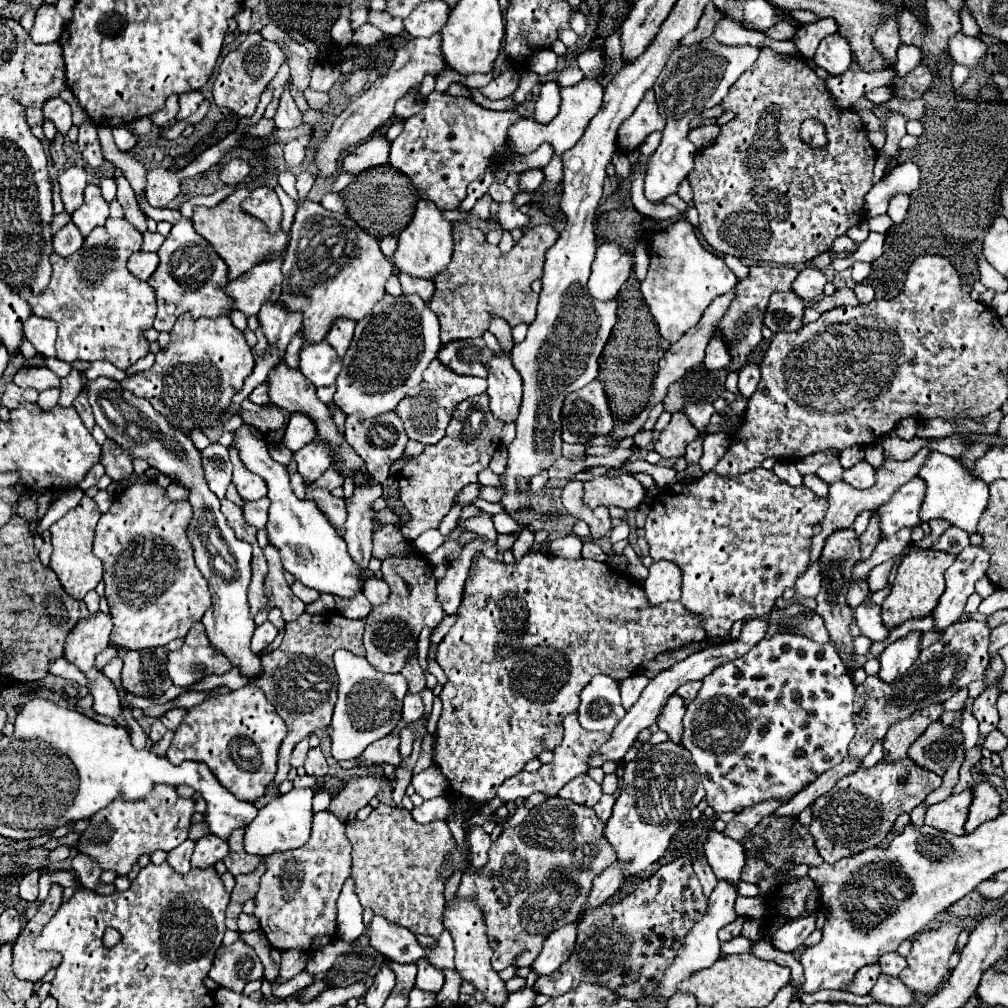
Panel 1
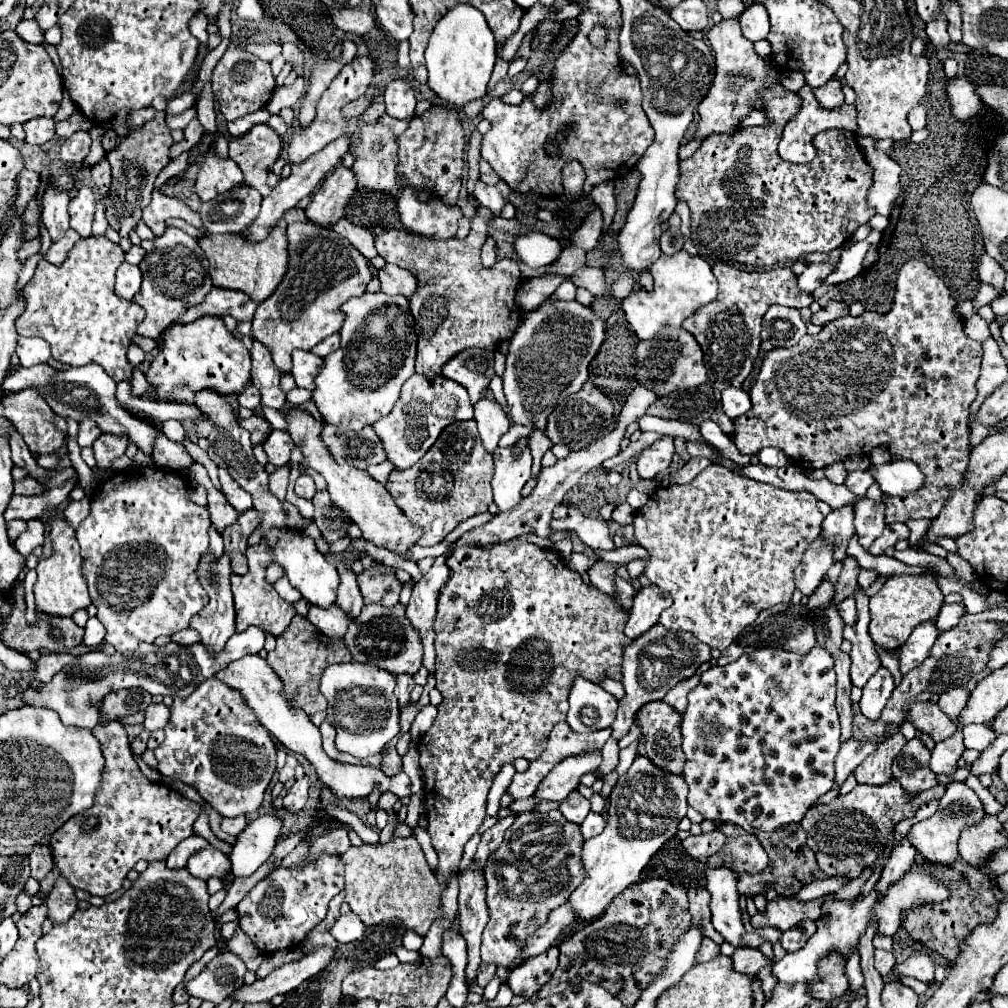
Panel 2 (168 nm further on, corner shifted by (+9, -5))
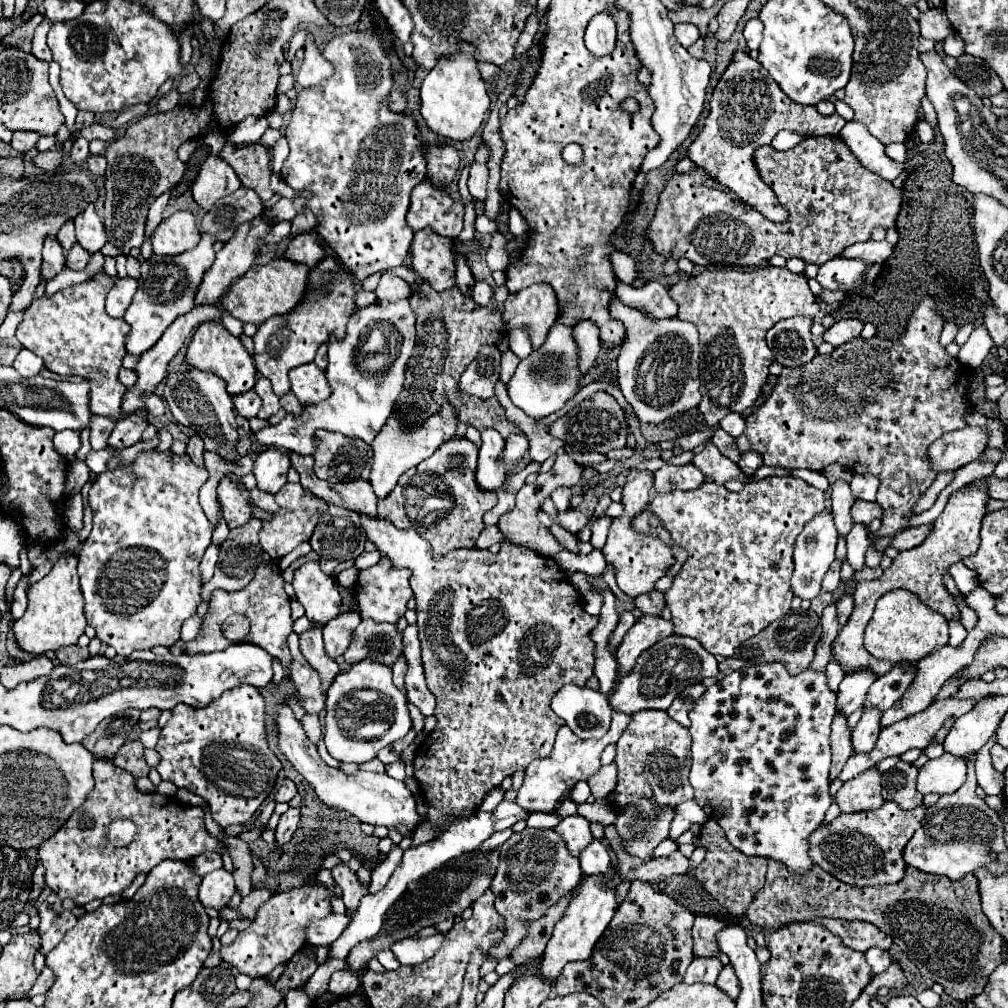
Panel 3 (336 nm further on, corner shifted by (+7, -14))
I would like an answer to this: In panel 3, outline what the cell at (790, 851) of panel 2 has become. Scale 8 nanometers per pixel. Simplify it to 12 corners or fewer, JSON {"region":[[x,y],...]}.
{"region":[[768,860],[746,918],[878,926],[966,1002],[1002,962],[978,878],[856,888]]}

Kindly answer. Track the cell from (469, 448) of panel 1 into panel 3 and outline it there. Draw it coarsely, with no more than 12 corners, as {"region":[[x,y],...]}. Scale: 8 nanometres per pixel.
{"region":[[444,442],[402,474],[378,518],[438,554],[474,548],[496,492],[478,448]]}

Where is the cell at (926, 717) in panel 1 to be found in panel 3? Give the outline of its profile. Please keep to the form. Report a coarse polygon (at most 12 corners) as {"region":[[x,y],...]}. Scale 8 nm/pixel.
{"region":[[870,768],[834,796],[846,814],[884,804],[880,772]]}

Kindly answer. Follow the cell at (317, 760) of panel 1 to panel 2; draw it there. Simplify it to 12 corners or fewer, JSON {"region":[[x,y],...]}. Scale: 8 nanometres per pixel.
{"region":[[310,777],[298,779],[284,795],[288,811],[300,811],[306,805]]}

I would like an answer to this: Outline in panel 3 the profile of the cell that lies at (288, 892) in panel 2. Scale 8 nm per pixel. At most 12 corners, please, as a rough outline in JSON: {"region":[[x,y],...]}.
{"region":[[320,884],[274,894],[220,958],[268,976],[332,908]]}

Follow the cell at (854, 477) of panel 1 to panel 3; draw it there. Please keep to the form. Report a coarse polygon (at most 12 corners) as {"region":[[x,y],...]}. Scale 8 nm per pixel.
{"region":[[854,474],[850,488],[860,500],[876,500],[878,478]]}

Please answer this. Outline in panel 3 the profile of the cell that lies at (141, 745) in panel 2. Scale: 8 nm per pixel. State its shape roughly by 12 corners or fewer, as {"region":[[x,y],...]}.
{"region":[[140,740],[126,742],[114,764],[134,778],[148,776]]}

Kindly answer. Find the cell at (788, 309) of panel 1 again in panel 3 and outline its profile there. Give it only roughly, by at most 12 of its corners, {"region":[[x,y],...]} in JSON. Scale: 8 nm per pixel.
{"region":[[812,318],[780,320],[766,334],[776,362],[804,366],[816,356]]}

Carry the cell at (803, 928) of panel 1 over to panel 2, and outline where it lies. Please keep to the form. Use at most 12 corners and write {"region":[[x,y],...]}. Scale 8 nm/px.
{"region":[[740,947],[732,955],[734,969],[756,975],[772,961],[756,947]]}

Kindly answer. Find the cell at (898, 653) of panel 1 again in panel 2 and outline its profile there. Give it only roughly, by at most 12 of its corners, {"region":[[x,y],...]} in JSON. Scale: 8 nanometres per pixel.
{"region":[[882,665],[866,683],[860,709],[878,719],[894,689],[892,673]]}

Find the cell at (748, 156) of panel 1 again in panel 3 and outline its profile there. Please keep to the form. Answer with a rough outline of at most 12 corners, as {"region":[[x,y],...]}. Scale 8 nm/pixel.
{"region":[[838,136],[754,154],[788,208],[770,222],[674,174],[648,238],[662,258],[822,266],[892,228],[902,190]]}

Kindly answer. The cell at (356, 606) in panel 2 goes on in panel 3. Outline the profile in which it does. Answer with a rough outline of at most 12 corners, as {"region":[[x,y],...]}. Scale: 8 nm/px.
{"region":[[344,612],[324,624],[324,652],[346,652],[358,612]]}

